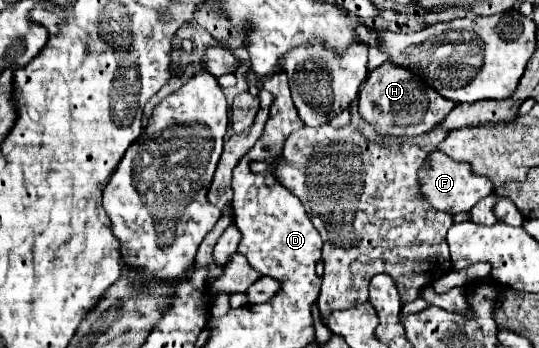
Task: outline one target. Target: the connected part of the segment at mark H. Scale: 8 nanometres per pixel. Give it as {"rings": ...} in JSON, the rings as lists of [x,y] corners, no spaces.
{"rings":[[[391,61],[369,71],[367,81],[361,85],[359,91],[359,113],[381,135],[415,137],[427,133],[433,127],[437,127],[439,121],[443,121],[443,117],[451,113],[453,107],[453,101],[445,99],[433,87],[425,85],[425,81],[419,81],[419,77],[415,77],[409,69],[391,65]]]}

